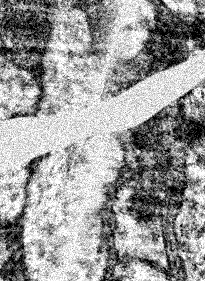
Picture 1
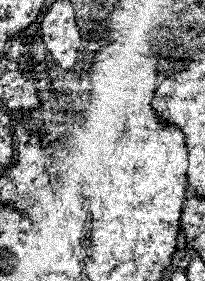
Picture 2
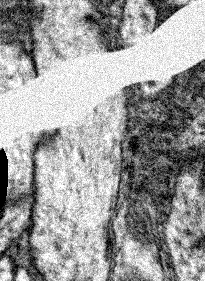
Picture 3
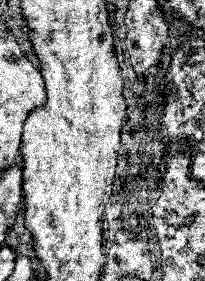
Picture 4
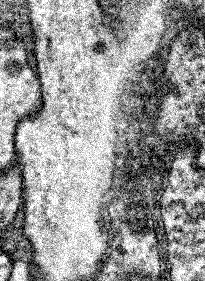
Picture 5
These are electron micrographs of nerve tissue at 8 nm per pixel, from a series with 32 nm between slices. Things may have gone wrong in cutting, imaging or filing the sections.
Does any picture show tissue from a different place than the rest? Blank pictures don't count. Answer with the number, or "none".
none

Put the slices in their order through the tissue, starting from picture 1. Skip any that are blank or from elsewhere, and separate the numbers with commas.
1, 2, 3, 4, 5

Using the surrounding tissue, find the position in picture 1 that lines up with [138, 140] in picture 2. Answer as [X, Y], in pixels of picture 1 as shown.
[60, 160]

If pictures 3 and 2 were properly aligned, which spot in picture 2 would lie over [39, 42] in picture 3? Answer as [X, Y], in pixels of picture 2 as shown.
[151, 67]

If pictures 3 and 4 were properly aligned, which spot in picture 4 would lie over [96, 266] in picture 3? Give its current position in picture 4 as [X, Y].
[90, 252]

